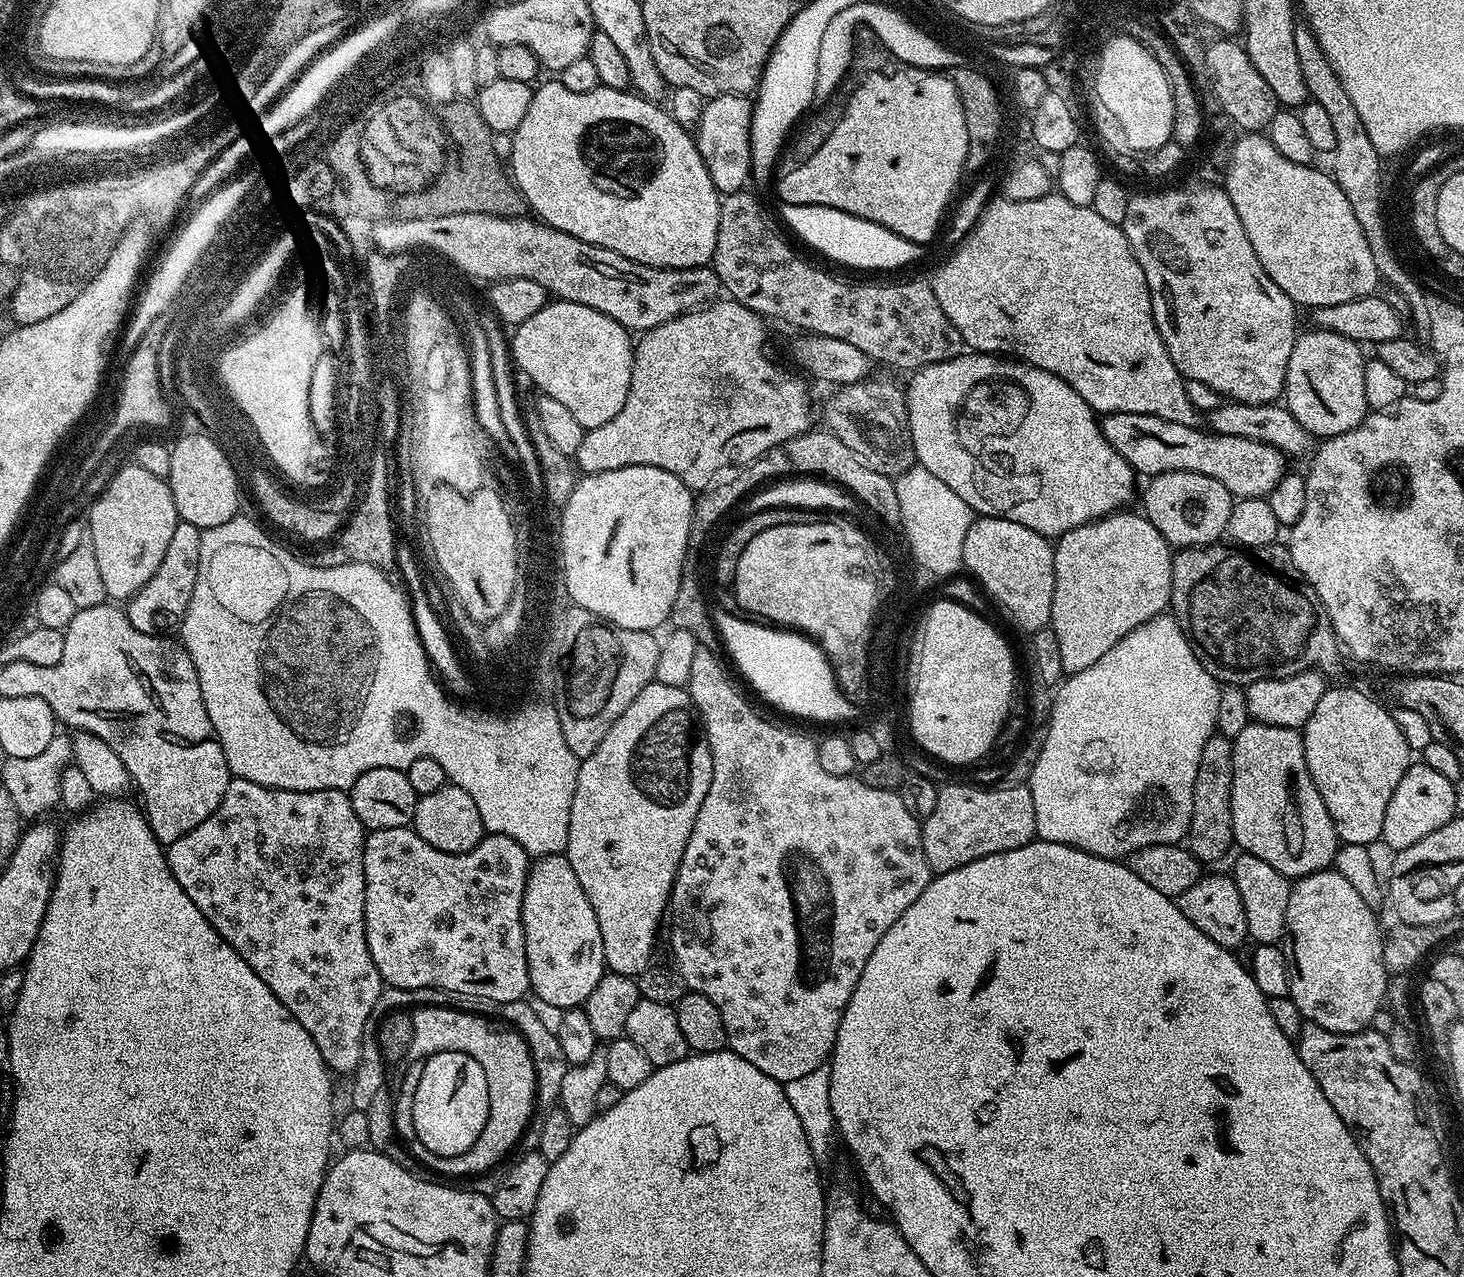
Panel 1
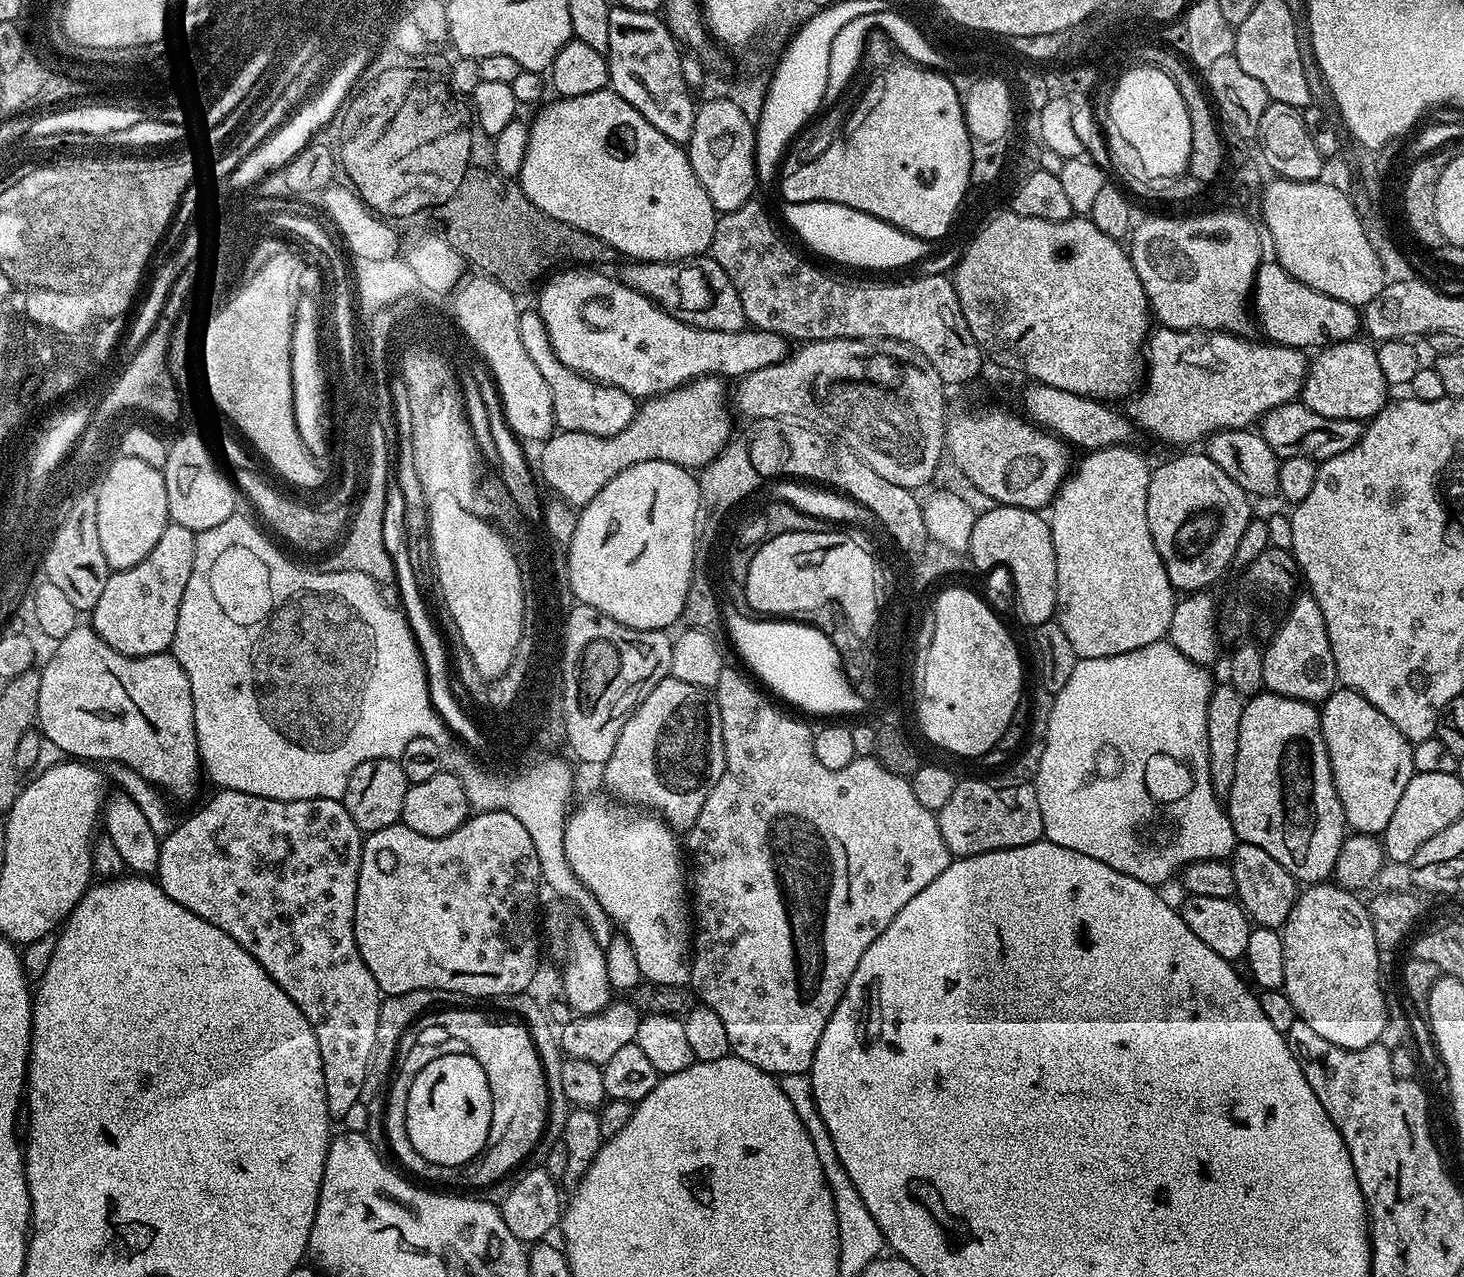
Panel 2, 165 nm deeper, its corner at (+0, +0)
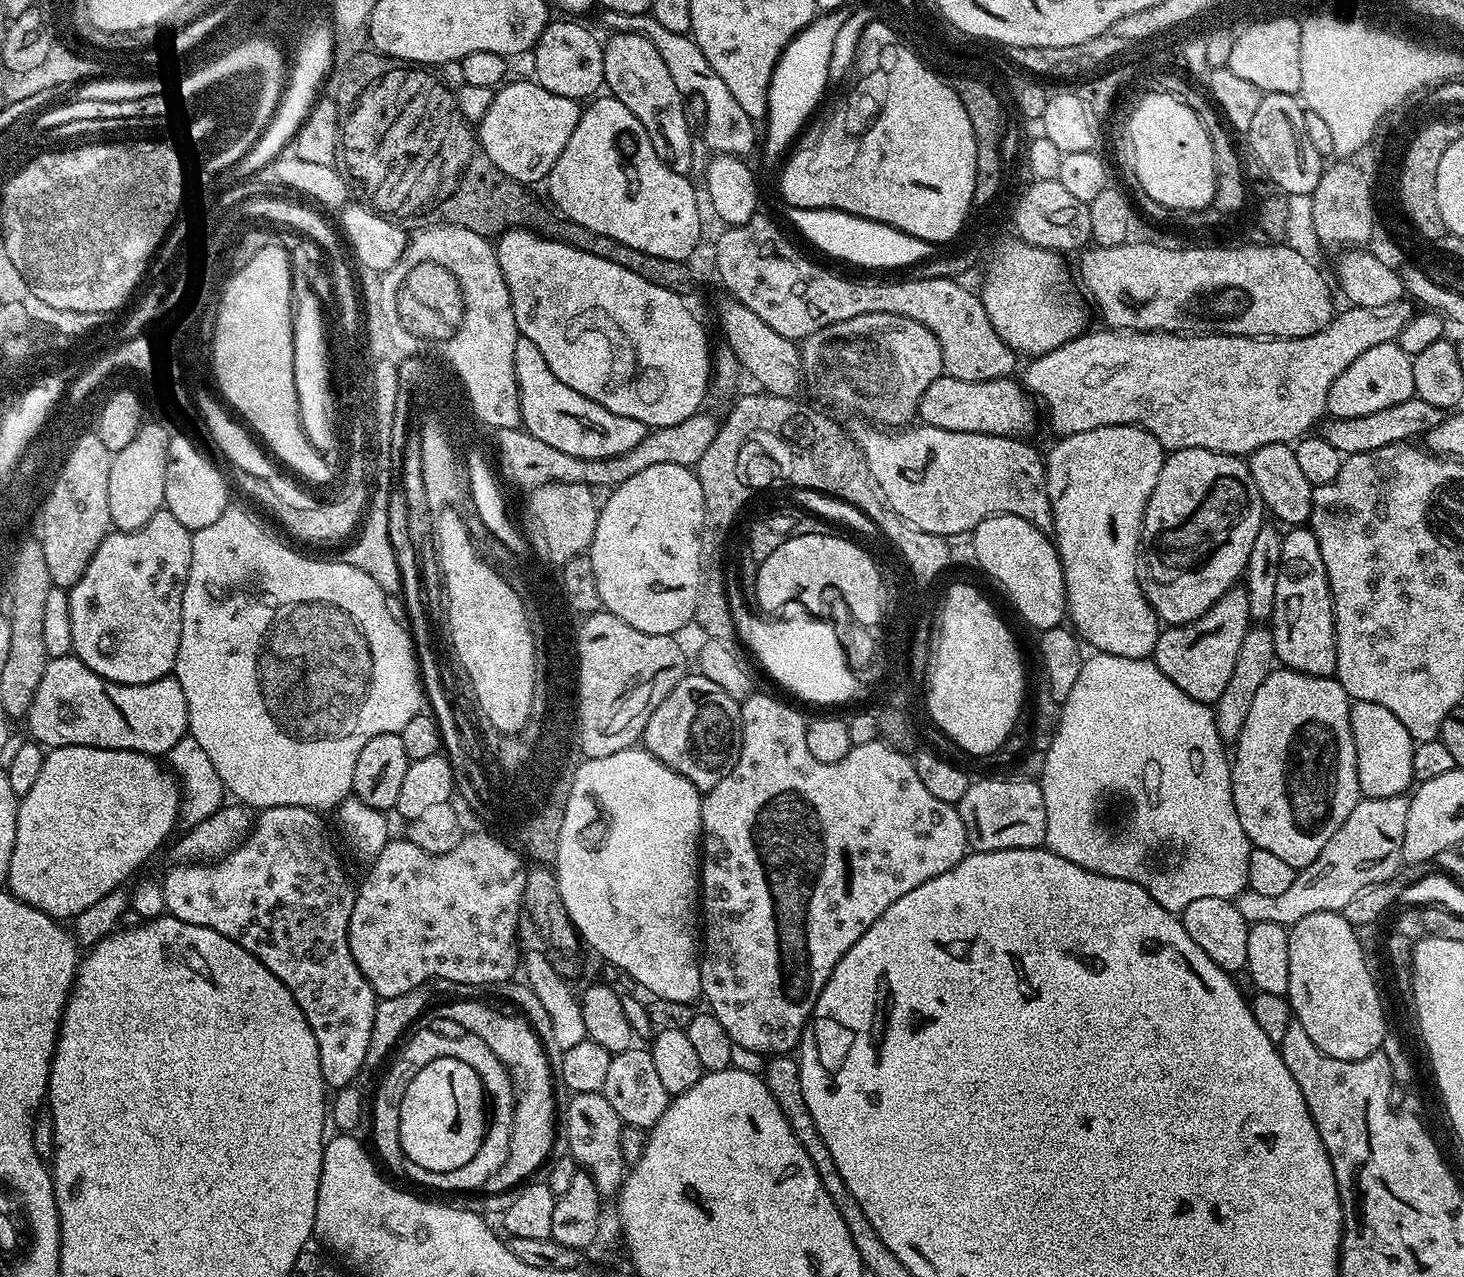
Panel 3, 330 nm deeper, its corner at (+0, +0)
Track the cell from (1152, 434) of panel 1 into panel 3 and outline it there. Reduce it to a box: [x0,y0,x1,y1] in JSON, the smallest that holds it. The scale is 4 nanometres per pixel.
[918,374,1037,438]

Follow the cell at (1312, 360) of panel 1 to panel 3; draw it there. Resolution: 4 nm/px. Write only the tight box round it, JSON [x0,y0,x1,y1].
[1327,342,1415,418]

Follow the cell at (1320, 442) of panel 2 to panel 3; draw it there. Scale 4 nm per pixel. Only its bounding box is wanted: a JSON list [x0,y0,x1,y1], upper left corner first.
[1322,396,1445,456]

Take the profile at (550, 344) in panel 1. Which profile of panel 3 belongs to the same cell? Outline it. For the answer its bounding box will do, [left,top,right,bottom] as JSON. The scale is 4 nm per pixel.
[513,339,650,460]

